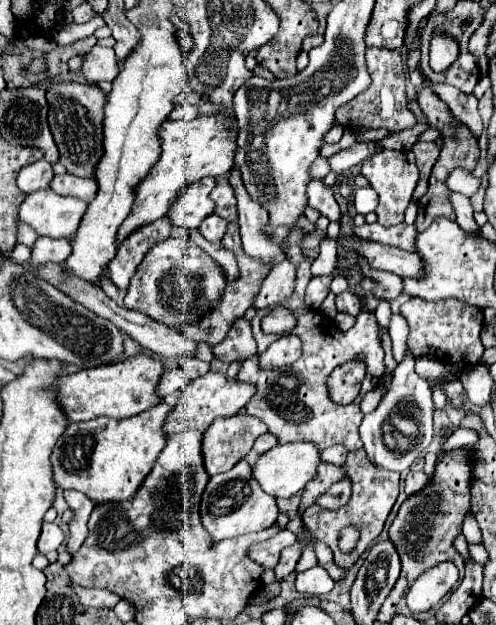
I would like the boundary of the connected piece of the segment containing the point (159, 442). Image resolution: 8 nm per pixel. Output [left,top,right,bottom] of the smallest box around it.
[50,404,170,506]

